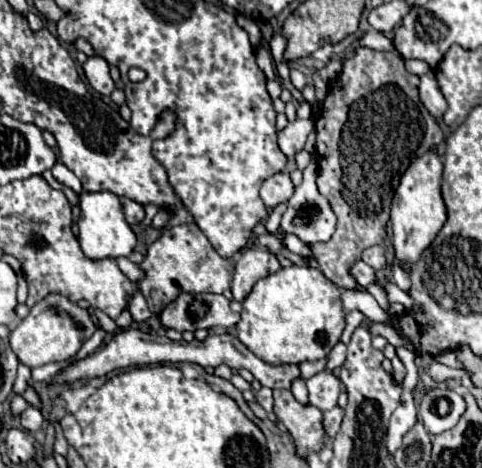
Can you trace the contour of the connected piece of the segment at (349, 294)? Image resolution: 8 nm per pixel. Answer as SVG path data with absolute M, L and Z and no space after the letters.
M341 289L341 299L343 308L346 311L362 311L368 319L372 321L382 321L382 319L388 319L390 313L388 311L382 311L380 305L376 303L376 299L370 295L370 293L364 293L360 290L345 290Z

